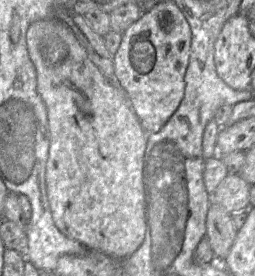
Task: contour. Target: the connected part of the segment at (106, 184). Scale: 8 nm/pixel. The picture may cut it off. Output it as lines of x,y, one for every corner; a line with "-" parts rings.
58,18
32,23
27,47
37,73
37,91
48,116
49,151
46,191
55,226
90,251
126,259
143,243
145,224
144,154
148,134
136,116
122,86
112,85
90,60
73,30

